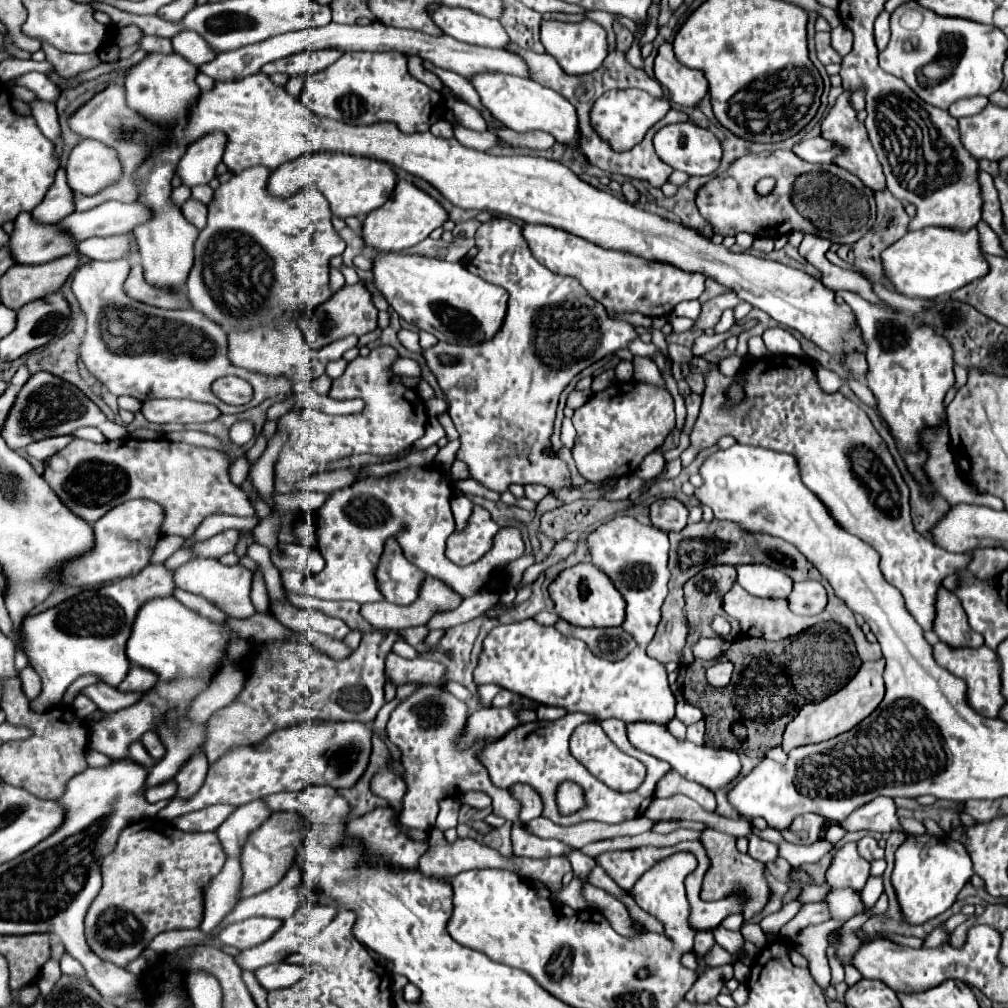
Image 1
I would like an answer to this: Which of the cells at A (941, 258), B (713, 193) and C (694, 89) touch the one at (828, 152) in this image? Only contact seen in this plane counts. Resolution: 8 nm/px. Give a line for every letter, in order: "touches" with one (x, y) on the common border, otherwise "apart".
A: apart
B: touches (810, 161)
C: apart

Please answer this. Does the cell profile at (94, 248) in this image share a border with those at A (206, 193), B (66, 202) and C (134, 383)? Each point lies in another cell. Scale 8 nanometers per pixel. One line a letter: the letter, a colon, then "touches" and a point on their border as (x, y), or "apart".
A: apart
B: apart
C: touches (118, 257)

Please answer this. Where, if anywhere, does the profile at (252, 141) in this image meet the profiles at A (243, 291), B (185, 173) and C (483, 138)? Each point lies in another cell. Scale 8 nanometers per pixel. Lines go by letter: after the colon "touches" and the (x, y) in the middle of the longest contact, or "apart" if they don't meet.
A: touches (251, 166)
B: touches (213, 132)
C: touches (467, 146)

